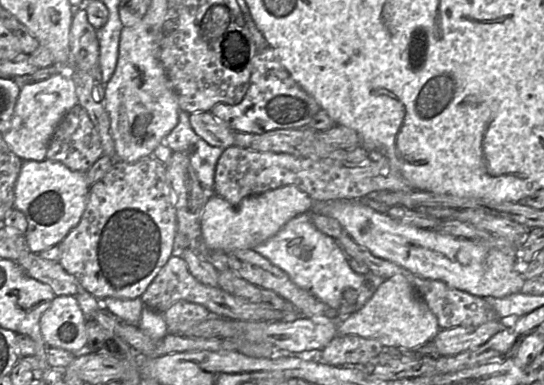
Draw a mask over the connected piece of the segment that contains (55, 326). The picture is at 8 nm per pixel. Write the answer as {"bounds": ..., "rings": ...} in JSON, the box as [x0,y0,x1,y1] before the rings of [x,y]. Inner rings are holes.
{"bounds":[40,295,87,354],"rings":[[[56,295],[40,319],[44,341],[50,347],[58,347],[75,354],[85,350],[87,344],[86,316],[73,295]]]}

